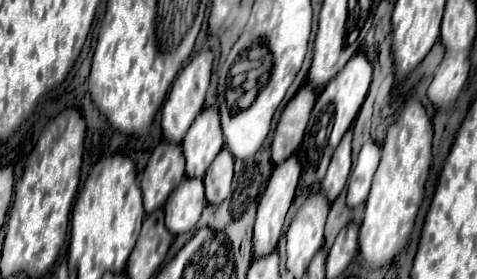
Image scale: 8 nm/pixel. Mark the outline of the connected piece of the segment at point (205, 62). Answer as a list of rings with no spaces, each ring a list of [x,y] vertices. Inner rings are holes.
[[[200,51],[192,57],[192,61],[178,73],[176,81],[172,83],[172,89],[162,107],[162,131],[170,143],[180,145],[186,131],[194,123],[194,119],[200,115],[200,111],[204,107],[204,97],[206,97],[206,91],[210,85],[210,67],[212,67],[212,51]]]

